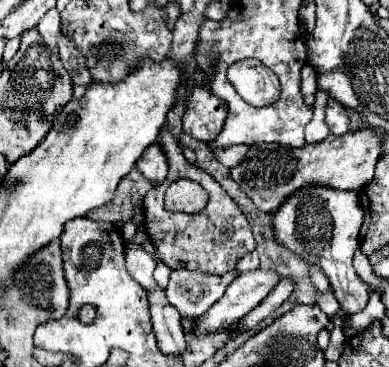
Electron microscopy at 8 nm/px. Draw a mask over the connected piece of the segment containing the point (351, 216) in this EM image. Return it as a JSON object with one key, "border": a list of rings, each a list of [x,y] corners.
{"border":[[[310,184],[292,192],[274,212],[272,212],[272,228],[274,240],[298,254],[304,262],[316,264],[324,276],[330,280],[336,300],[340,302],[340,310],[346,314],[362,312],[368,302],[368,286],[358,276],[352,258],[358,250],[358,234],[364,220],[364,208],[354,190],[338,190],[330,186]]]}

